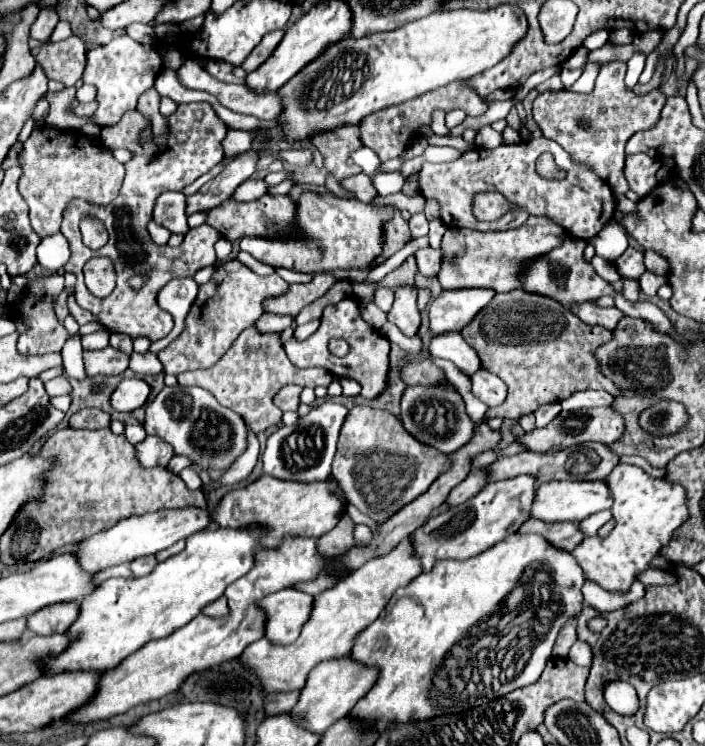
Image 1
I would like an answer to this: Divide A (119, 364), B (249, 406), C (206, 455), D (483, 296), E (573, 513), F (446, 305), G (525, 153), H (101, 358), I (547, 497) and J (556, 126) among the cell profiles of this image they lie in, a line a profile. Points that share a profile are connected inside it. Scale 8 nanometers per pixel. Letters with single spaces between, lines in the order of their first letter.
A H
B
C
D F
E I
G
J

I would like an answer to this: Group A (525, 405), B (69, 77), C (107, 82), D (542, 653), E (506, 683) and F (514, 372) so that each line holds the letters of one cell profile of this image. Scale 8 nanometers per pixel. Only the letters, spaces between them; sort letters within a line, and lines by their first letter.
A F
B
C
D E

